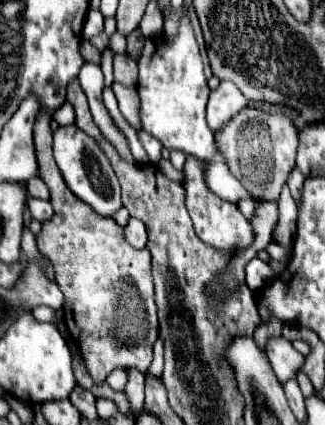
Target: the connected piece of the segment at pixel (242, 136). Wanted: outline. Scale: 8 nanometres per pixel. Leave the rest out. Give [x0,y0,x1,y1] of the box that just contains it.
[214,104,298,200]

